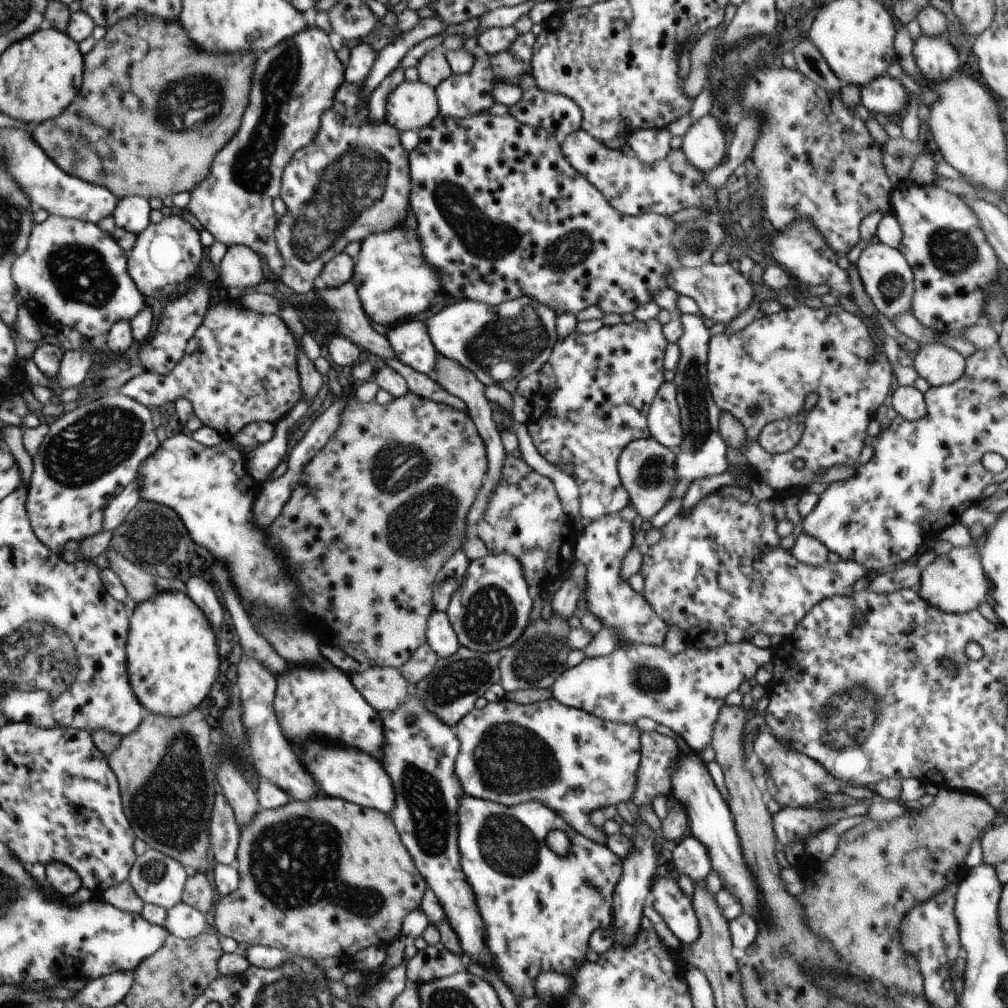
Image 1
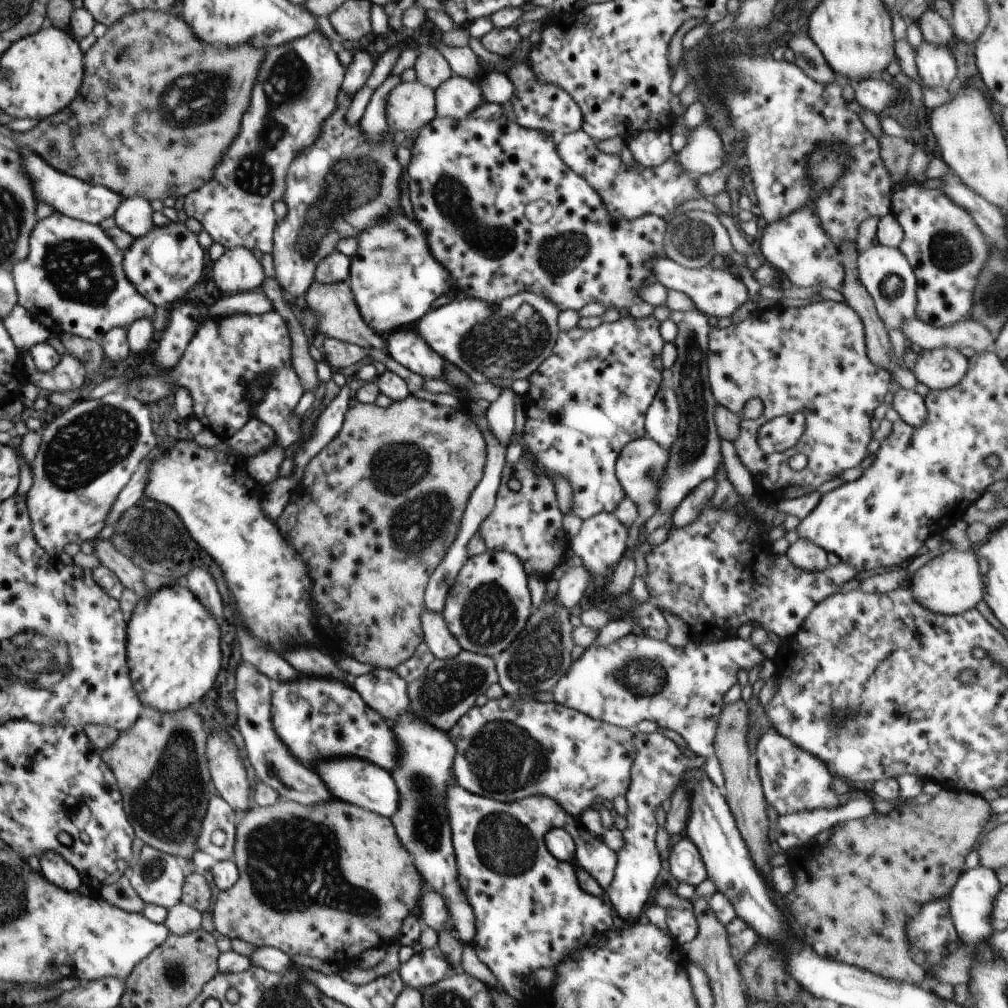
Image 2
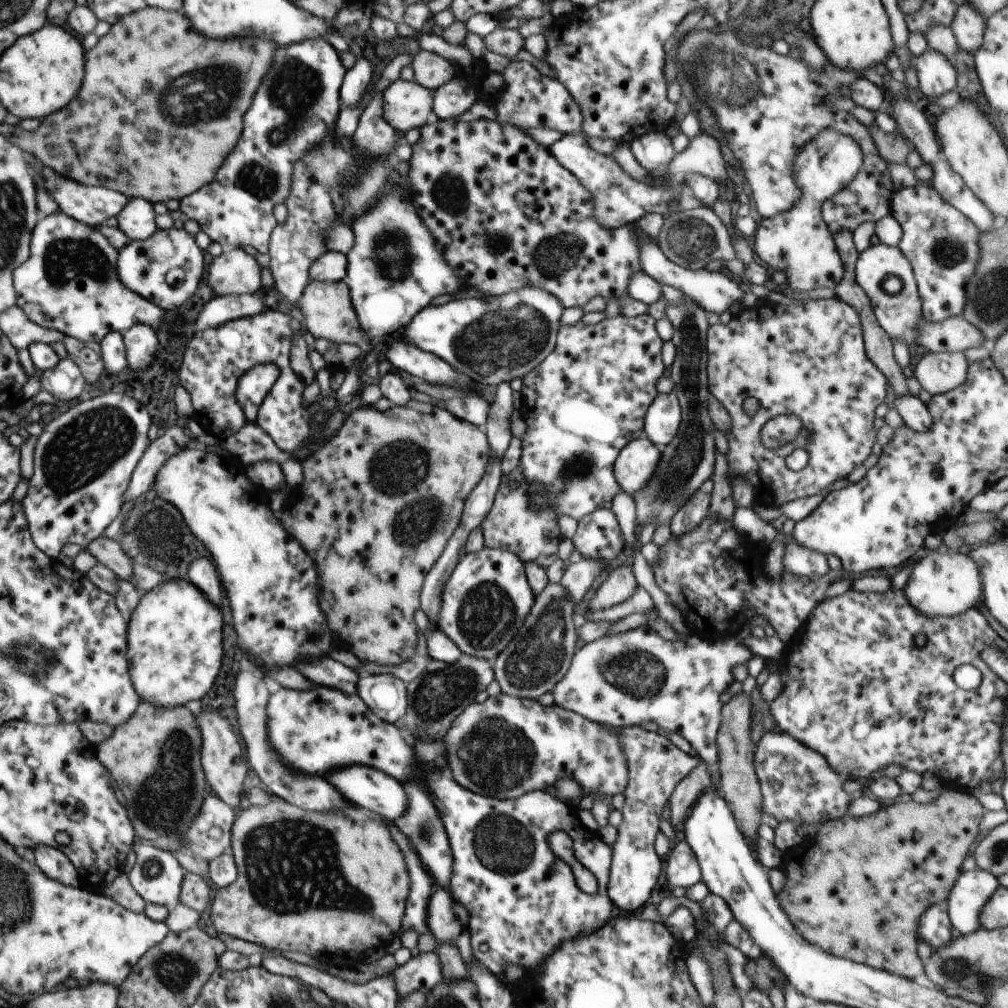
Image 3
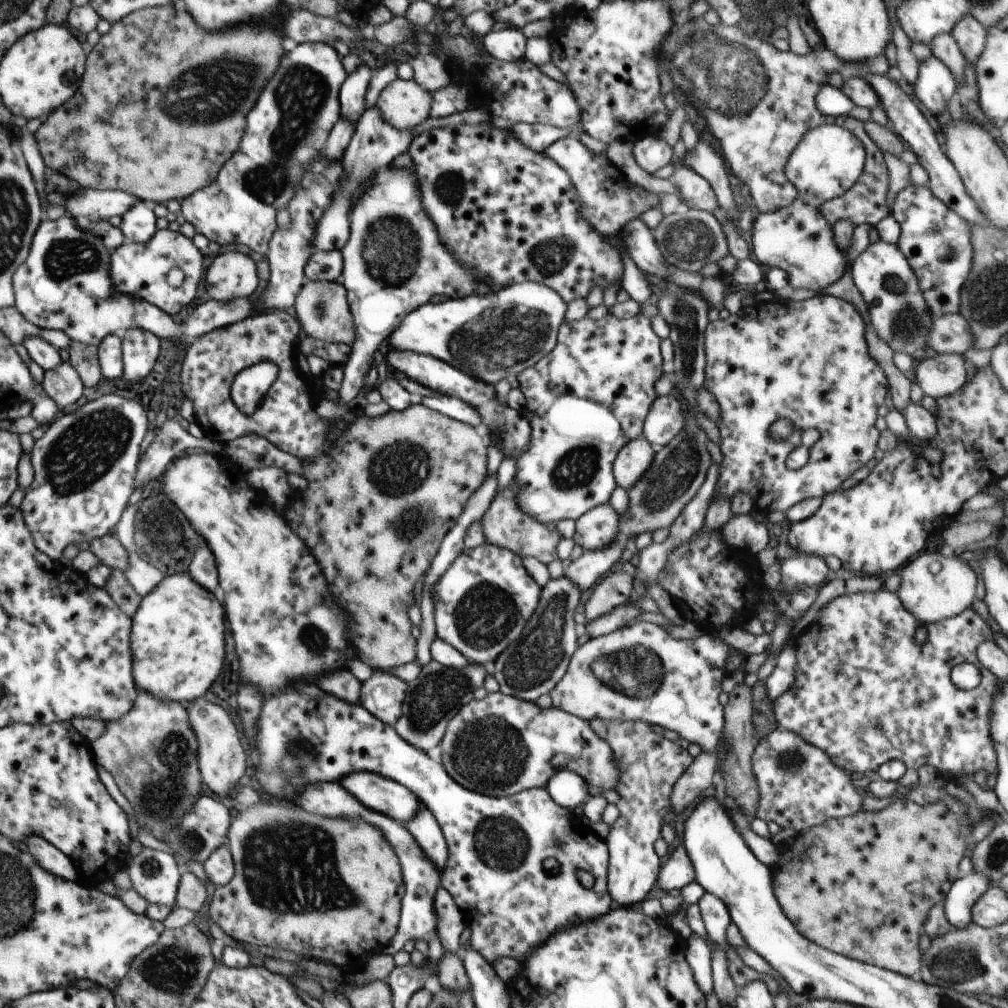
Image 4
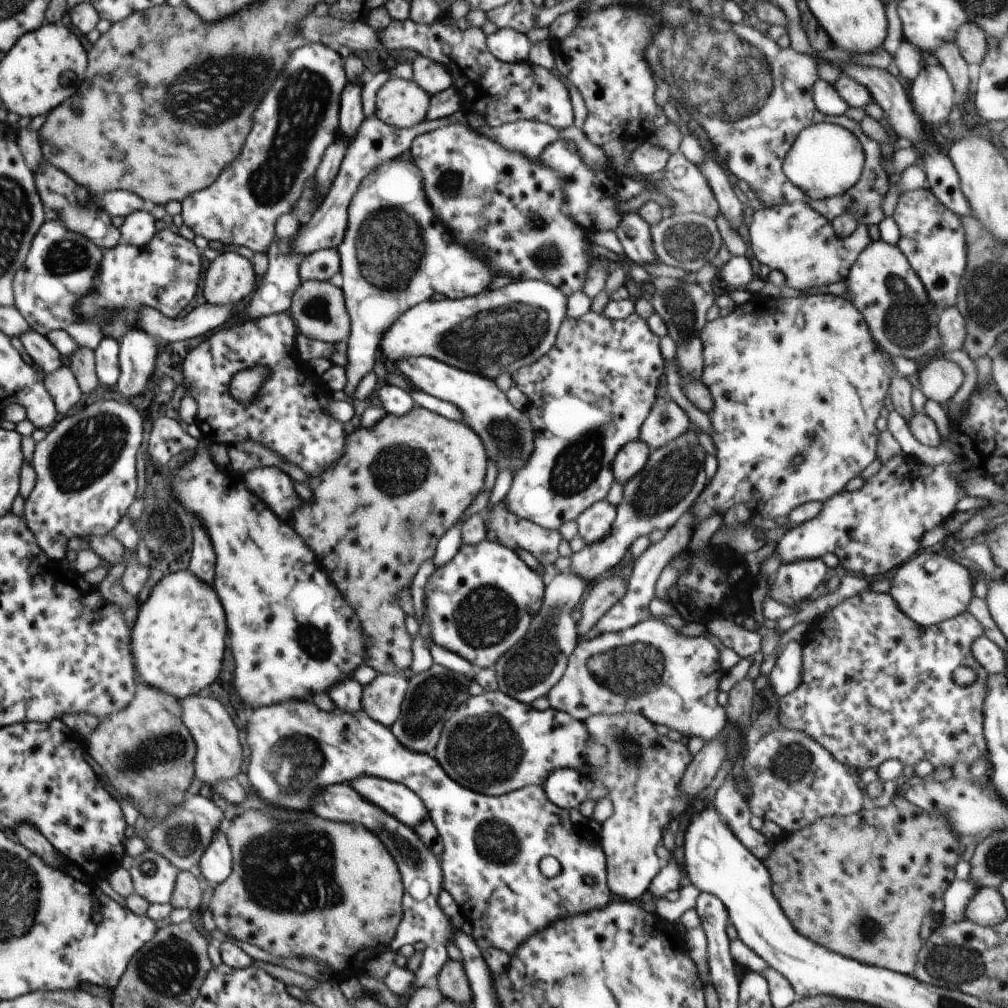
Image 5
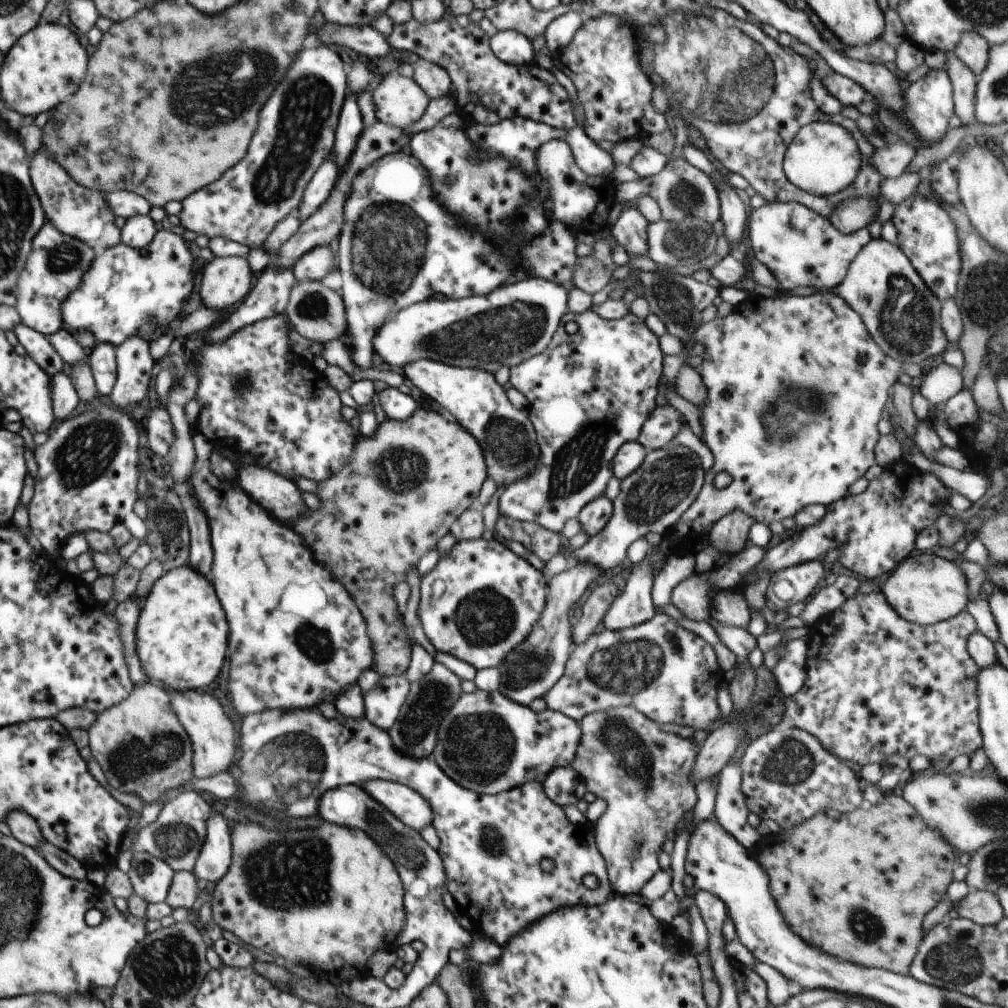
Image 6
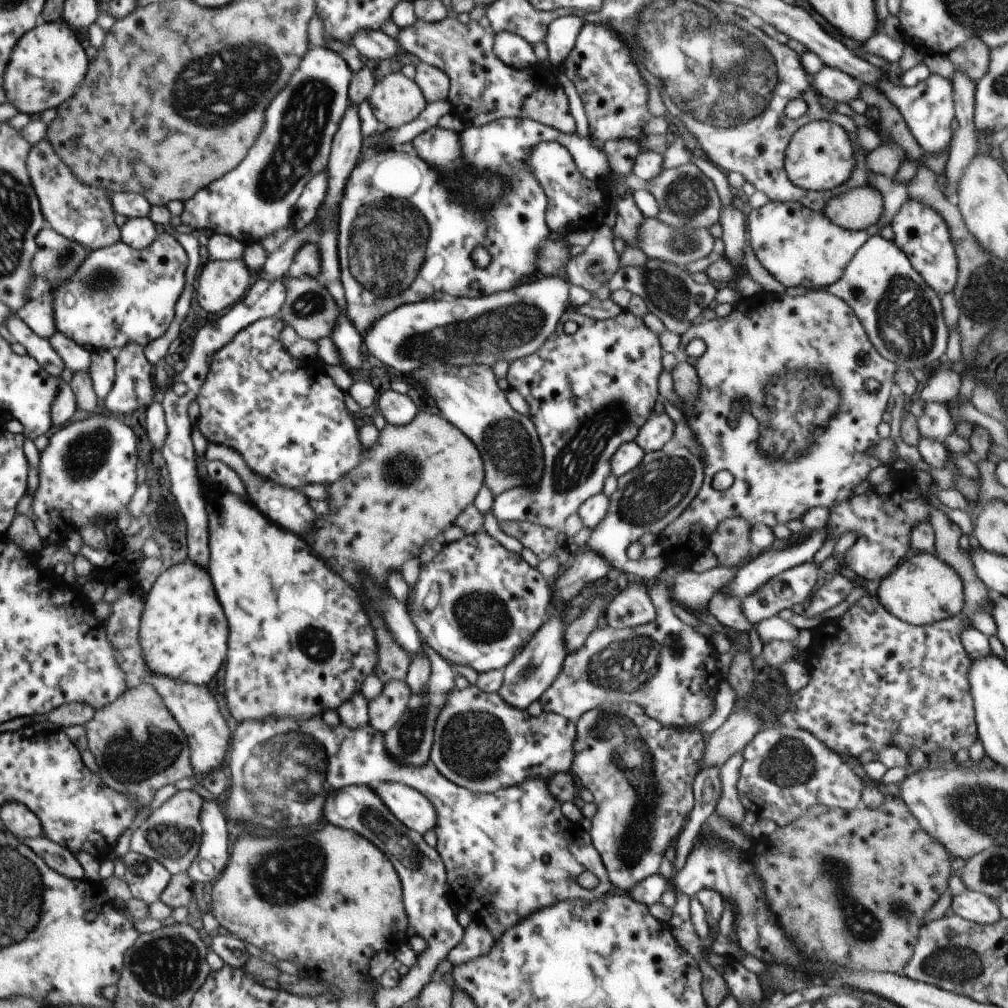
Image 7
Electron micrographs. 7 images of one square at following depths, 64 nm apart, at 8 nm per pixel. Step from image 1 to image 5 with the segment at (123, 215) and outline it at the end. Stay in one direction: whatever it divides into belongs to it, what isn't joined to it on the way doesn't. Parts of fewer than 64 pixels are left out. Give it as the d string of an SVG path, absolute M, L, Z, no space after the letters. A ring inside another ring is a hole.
M144 209L134 211L131 215L125 216L125 220L120 226L123 231L122 242L146 247L157 233L155 222L156 219L152 217L150 211Z

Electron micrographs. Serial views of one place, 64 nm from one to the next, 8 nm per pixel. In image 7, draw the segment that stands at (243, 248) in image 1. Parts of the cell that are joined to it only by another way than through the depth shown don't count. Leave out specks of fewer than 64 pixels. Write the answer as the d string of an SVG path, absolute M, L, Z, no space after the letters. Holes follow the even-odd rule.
M243 258L209 260L202 267L197 300L208 314L218 314L244 298L250 286L250 272Z

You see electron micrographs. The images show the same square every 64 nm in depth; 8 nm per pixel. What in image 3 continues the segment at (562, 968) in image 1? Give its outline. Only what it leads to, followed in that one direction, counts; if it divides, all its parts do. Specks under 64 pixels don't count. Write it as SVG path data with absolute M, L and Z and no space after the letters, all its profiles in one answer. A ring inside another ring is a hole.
M317 684L302 690L282 687L269 696L267 715L269 743L293 771L325 778L330 771L337 771L342 767L366 765L377 768L400 782L416 781L425 784L433 798L433 804L441 814L449 838L453 854L449 892L453 900L469 912L467 930L473 954L480 964L505 985L508 982L504 980L504 969L508 965L516 965L529 971L560 948L564 941L592 934L614 918L616 910L607 893L612 864L611 846L601 839L598 832L590 831L582 824L577 809L558 797L544 791L532 791L515 799L502 800L465 789L448 771L432 771L419 759L414 760L413 748L409 740L401 735L398 724L393 725L378 718L357 692L346 694L343 690ZM554 831L564 831L572 838L576 860L596 877L599 884L597 894L584 893L576 885L570 865L550 850L547 838Z

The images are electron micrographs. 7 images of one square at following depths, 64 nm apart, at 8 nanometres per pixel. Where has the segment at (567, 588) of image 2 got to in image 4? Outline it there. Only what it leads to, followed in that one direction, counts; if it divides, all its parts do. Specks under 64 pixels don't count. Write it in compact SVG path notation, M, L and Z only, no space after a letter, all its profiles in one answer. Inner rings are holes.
M667 282L666 291L658 291L653 302L670 325L669 339L675 348L675 357L669 379L684 399L683 415L685 418L682 430L666 445L660 448L651 462L650 468L629 488L629 511L624 517L619 517L619 531L616 540L605 549L599 551L584 551L576 561L572 561L564 576L577 585L586 595L619 560L625 549L627 540L646 531L658 528L670 528L683 508L696 496L698 489L704 484L707 470L711 465L711 454L708 450L708 436L696 421L689 406L698 408L697 394L705 383L705 330L708 320L709 304L696 293L685 291Z

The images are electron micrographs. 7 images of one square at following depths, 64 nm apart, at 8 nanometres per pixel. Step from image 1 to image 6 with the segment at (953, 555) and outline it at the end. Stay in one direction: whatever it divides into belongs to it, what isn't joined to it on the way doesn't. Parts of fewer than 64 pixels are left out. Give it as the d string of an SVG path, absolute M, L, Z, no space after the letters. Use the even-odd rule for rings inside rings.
M916 554L904 559L882 581L882 594L908 622L930 626L956 616L968 604L969 588L961 568L934 554Z

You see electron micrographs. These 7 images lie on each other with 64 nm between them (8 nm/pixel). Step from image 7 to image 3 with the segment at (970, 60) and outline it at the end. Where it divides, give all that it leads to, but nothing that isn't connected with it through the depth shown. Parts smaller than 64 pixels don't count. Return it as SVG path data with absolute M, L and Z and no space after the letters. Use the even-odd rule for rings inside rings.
M962 3L951 22L951 29L956 36L959 48L974 54L982 44L987 20L968 3Z

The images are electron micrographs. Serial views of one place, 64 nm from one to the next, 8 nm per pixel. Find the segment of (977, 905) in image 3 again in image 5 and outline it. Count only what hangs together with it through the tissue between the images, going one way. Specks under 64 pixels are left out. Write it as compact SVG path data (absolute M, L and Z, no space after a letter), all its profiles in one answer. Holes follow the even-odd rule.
M970 877L966 880L954 879L942 897L944 902L942 916L945 920L958 923L966 919L966 907L978 889L979 886Z

